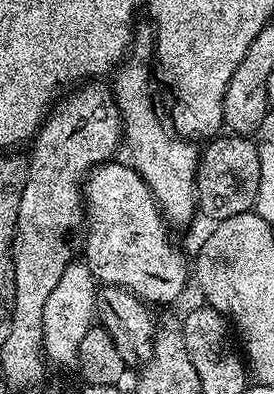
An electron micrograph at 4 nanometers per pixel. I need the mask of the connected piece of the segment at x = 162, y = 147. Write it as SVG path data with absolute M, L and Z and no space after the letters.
M149 26L137 28L132 54L113 72L114 103L122 114L122 134L125 150L130 150L129 162L154 194L162 217L171 228L186 227L198 211L198 161L200 151L193 142L177 134L158 116L154 95L150 92L151 62L154 53L154 32Z

